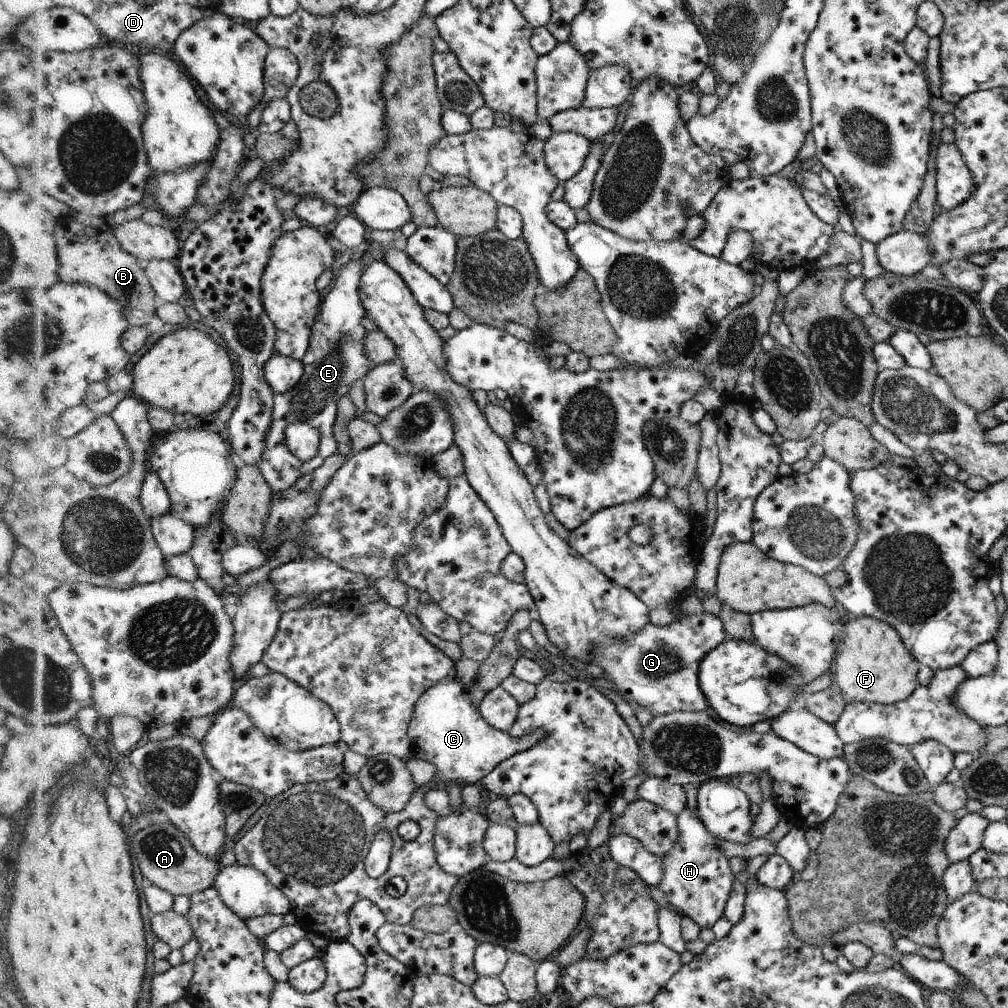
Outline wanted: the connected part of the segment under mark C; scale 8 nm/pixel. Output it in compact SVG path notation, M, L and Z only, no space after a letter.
M444 679L426 691L426 700L418 704L418 716L414 716L414 728L410 728L414 758L422 758L436 765L437 774L432 786L480 783L489 772L517 752L524 751L545 737L544 730L536 728L530 734L514 738L506 731L494 728L484 720L478 708L468 698L468 691L454 679Z

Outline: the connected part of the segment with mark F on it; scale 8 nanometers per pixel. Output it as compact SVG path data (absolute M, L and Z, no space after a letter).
M871 616L850 617L845 647L837 656L832 676L849 702L887 705L906 700L917 690L921 664L905 647L900 633Z

